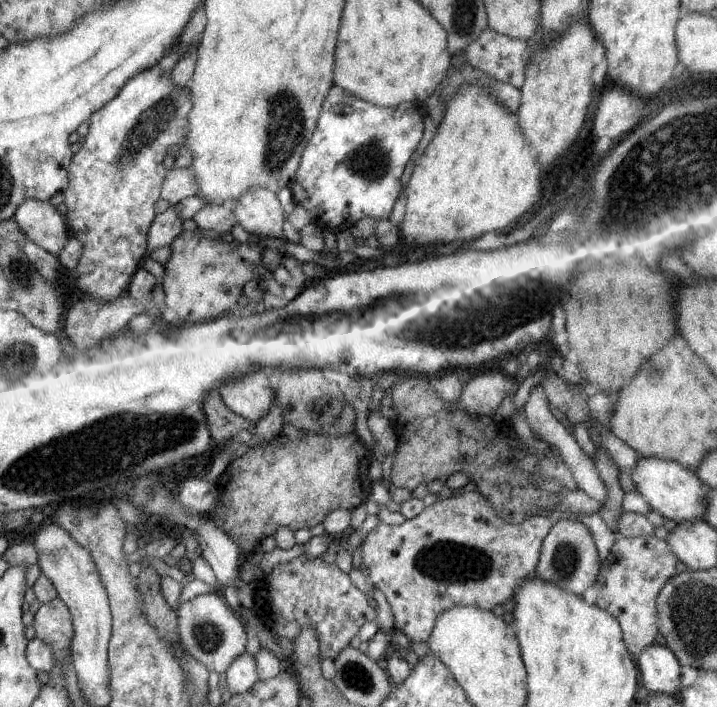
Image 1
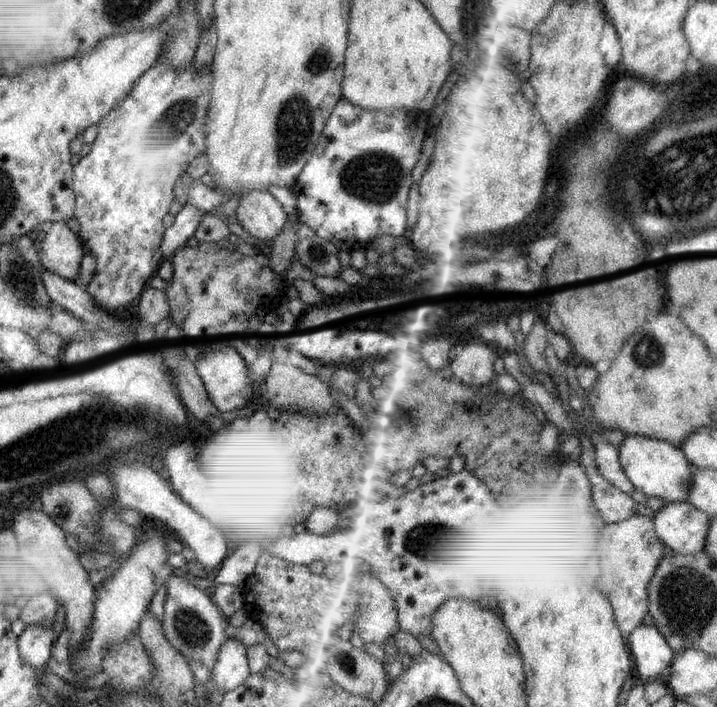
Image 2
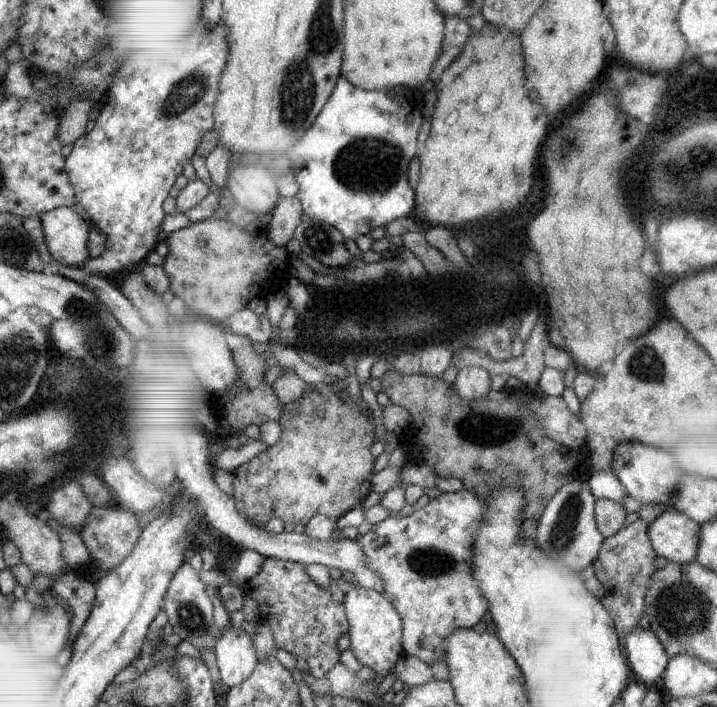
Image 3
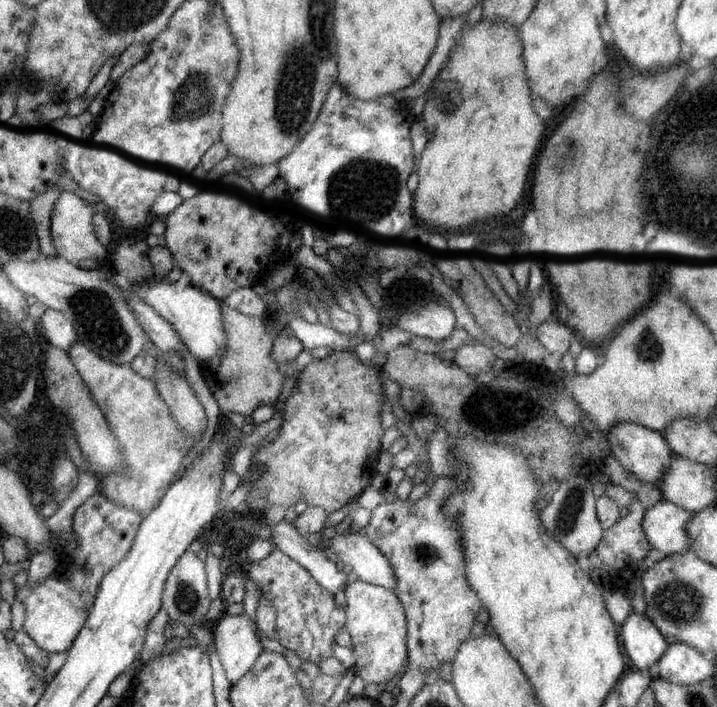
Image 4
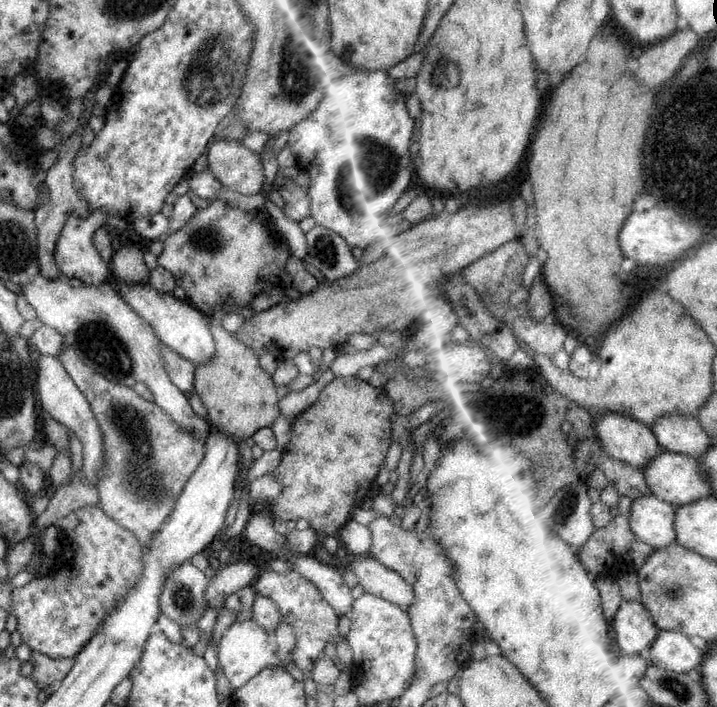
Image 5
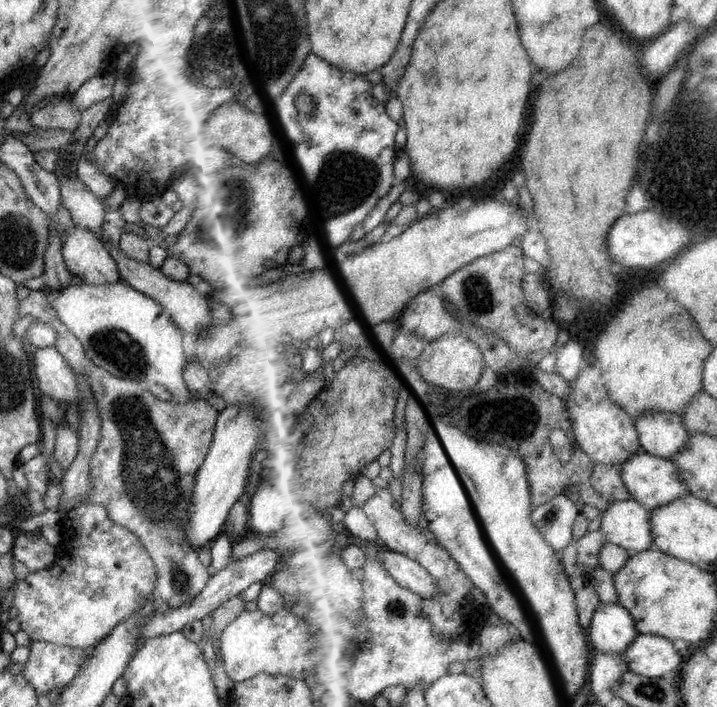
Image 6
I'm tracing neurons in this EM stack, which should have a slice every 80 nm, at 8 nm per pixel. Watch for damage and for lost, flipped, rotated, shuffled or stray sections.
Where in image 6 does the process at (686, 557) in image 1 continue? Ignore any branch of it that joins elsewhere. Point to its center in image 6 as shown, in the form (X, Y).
(625, 523)

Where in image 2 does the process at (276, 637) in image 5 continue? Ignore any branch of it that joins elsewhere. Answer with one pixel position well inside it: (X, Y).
(232, 669)

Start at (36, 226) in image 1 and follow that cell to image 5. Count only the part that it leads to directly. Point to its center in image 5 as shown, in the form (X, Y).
(76, 257)

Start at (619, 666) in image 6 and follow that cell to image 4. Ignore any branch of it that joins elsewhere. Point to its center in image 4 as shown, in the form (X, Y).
(636, 683)

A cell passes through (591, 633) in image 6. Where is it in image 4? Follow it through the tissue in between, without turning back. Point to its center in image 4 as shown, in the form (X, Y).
(645, 645)

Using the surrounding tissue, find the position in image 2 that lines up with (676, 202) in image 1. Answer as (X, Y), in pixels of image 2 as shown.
(688, 204)

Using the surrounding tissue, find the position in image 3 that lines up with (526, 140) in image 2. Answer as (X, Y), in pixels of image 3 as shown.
(522, 139)

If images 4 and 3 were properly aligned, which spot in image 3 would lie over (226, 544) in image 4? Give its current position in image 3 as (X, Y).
(225, 552)

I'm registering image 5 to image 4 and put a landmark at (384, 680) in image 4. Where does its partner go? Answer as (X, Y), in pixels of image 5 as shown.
(386, 691)

